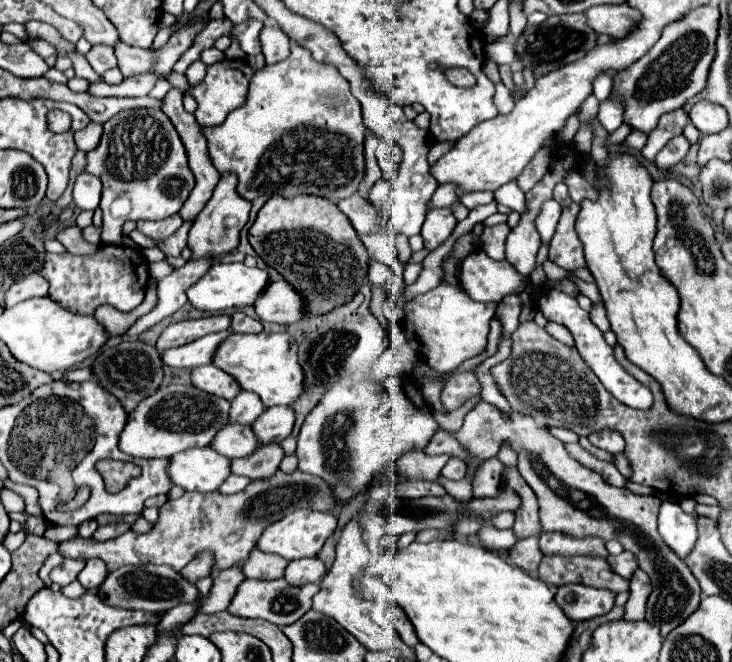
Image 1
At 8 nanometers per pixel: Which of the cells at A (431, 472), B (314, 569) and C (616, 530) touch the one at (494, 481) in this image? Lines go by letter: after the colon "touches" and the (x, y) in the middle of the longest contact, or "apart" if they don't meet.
A: apart
B: apart
C: touches (474, 472)

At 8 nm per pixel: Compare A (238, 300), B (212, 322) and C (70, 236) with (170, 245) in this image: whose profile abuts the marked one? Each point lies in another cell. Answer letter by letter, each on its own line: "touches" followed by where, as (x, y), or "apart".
A: apart
B: apart
C: apart

